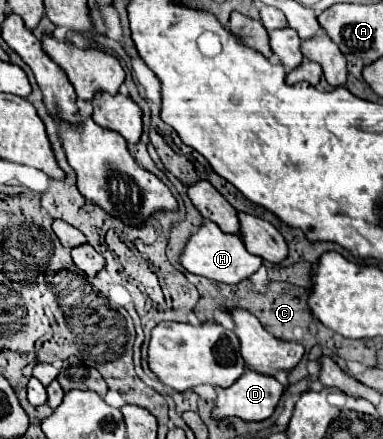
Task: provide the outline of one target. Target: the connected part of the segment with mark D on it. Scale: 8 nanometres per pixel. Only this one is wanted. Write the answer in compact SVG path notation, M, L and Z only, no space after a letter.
M249 370L233 386L217 390L213 418L265 420L273 414L283 392L285 386L273 376Z

